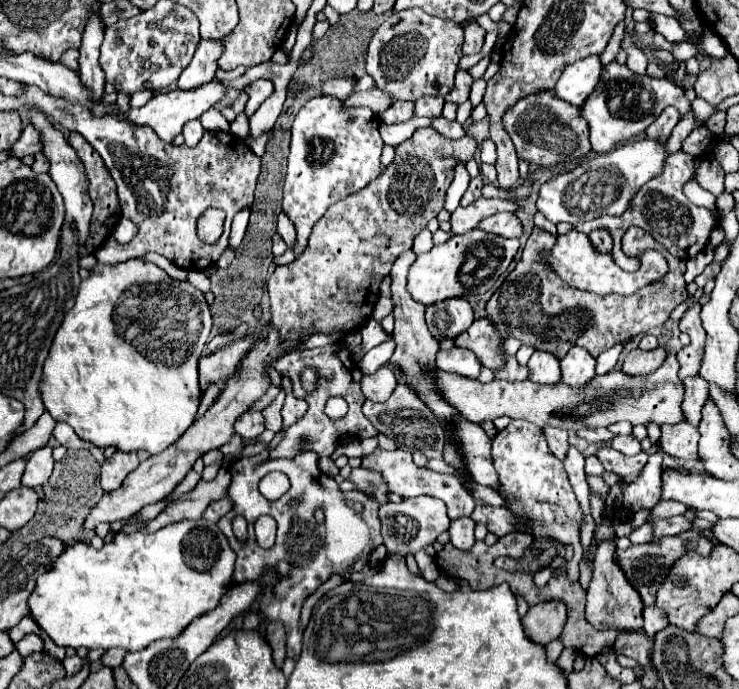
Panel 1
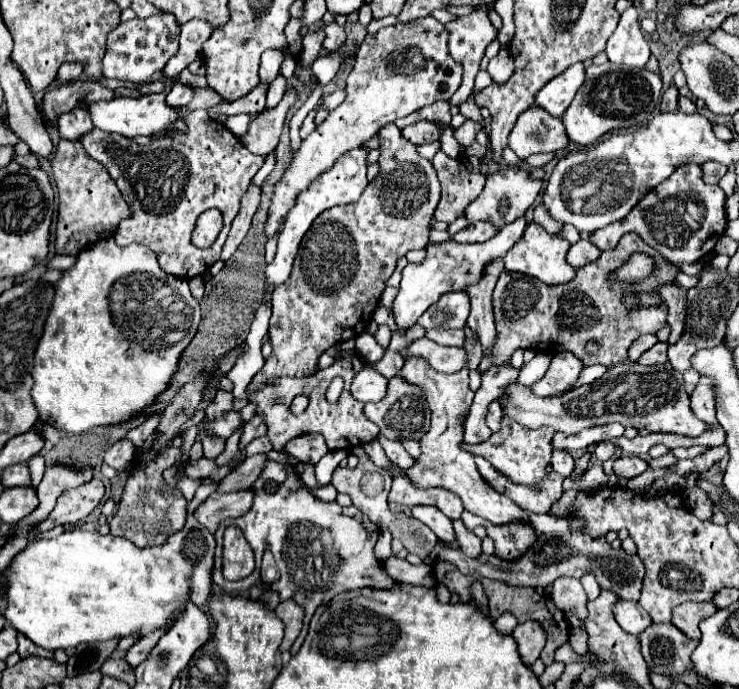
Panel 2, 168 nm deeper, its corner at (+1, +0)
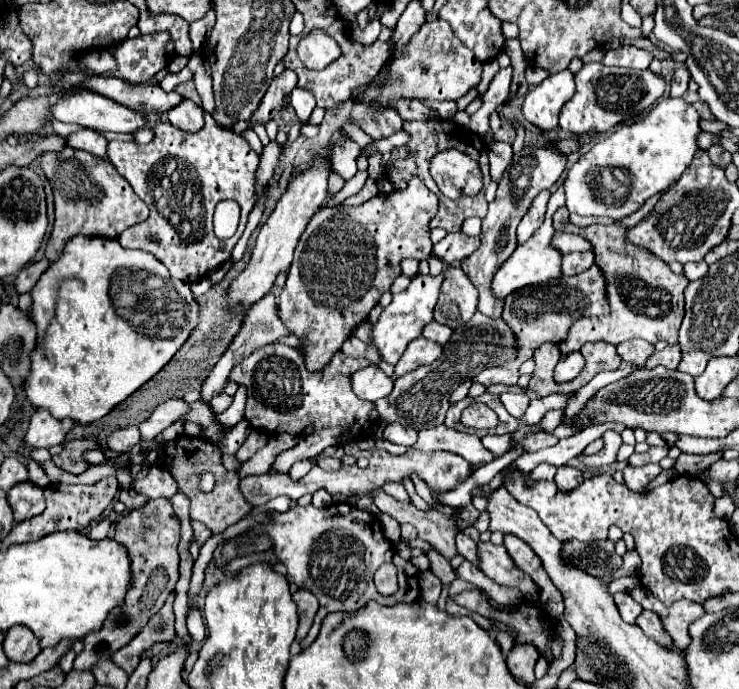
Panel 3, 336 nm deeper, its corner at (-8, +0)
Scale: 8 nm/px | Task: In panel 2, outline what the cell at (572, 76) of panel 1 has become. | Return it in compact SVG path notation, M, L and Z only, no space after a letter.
M573 64L563 74L555 76L551 82L547 82L537 94L535 94L535 106L543 108L551 116L561 116L567 110L567 104L571 104L575 92L581 88L585 80L585 68L583 64Z

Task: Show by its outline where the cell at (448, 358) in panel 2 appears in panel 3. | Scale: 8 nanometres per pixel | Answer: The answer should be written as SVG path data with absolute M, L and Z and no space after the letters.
M416 338L408 344L406 352L400 356L398 364L396 364L396 376L404 376L412 370L416 370L418 366L424 364L432 364L434 360L438 360L442 356L442 346L436 342L430 342L426 338Z

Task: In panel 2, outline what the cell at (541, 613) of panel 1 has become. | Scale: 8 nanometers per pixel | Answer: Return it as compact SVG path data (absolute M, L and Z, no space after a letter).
M527 622L527 624L519 624L511 636L517 642L517 650L523 664L533 666L533 662L539 658L545 646L547 636L543 636L543 628L539 628L539 624L535 622Z

